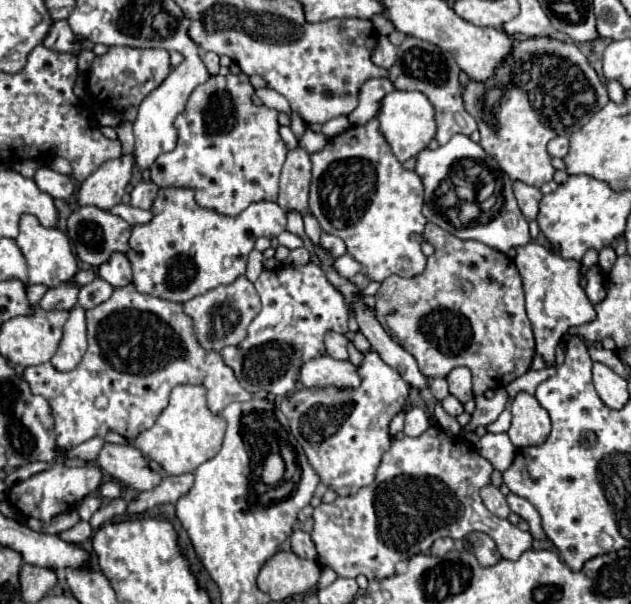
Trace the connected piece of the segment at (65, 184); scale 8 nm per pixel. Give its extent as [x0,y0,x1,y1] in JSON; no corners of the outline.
[34,166,74,198]

